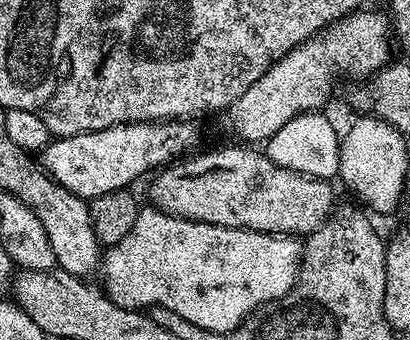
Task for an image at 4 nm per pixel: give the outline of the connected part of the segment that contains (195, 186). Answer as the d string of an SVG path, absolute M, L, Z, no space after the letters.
M238 147L242 148L214 148L211 152L202 152L199 156L192 157L191 160L182 158L163 167L150 184L149 203L169 216L179 216L185 220L195 220L221 228L267 232L273 236L305 238L329 220L331 212L336 208L335 185L331 181L317 180L315 176L284 170L270 161L265 151L258 149L257 152L254 149L257 147Z

